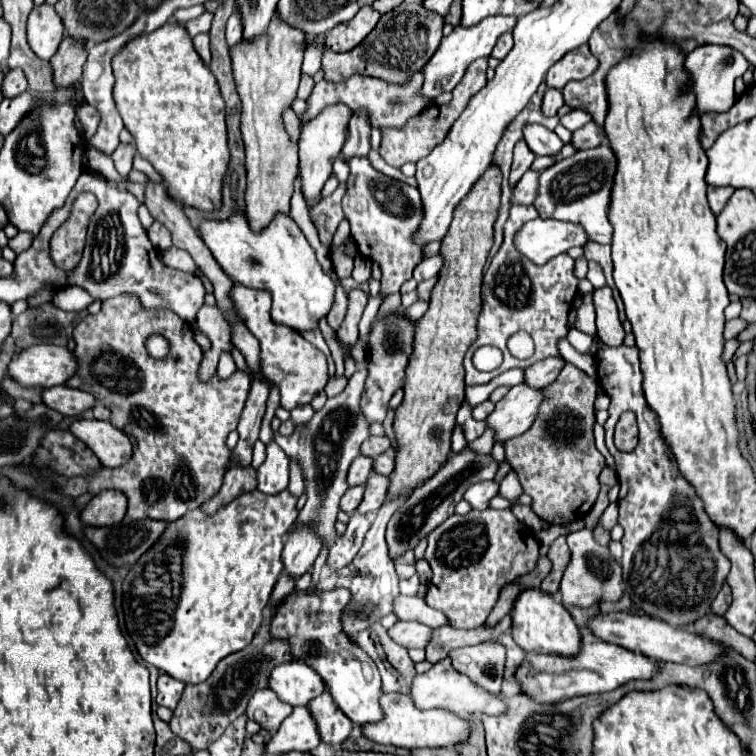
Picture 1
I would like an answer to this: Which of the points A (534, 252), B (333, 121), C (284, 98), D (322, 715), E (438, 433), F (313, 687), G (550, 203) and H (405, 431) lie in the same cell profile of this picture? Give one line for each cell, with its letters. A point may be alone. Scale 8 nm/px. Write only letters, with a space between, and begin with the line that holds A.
A
B
C
D
E H
F
G

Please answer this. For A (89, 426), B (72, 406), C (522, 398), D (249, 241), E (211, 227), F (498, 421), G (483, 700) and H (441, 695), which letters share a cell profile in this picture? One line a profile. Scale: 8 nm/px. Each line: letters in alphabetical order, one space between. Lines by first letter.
A
B
C F
D E
G H

